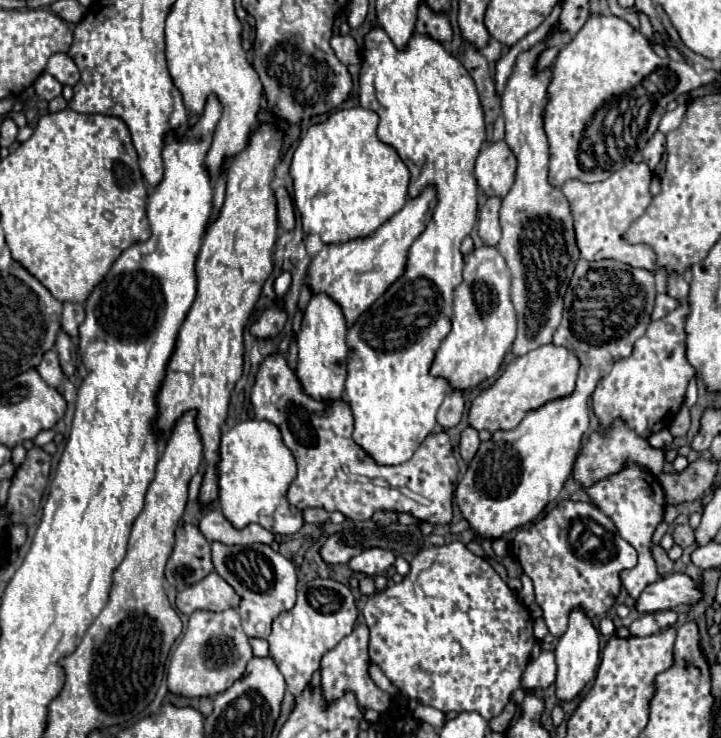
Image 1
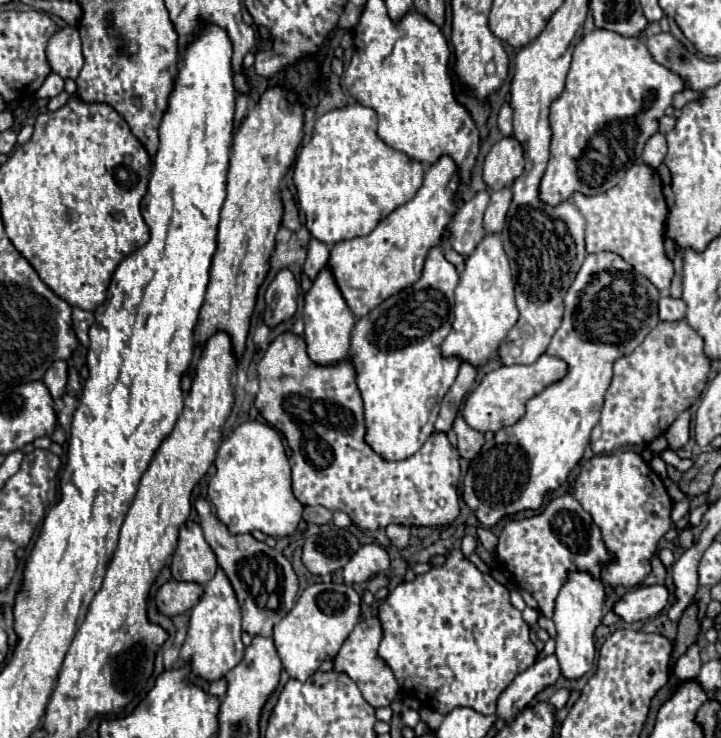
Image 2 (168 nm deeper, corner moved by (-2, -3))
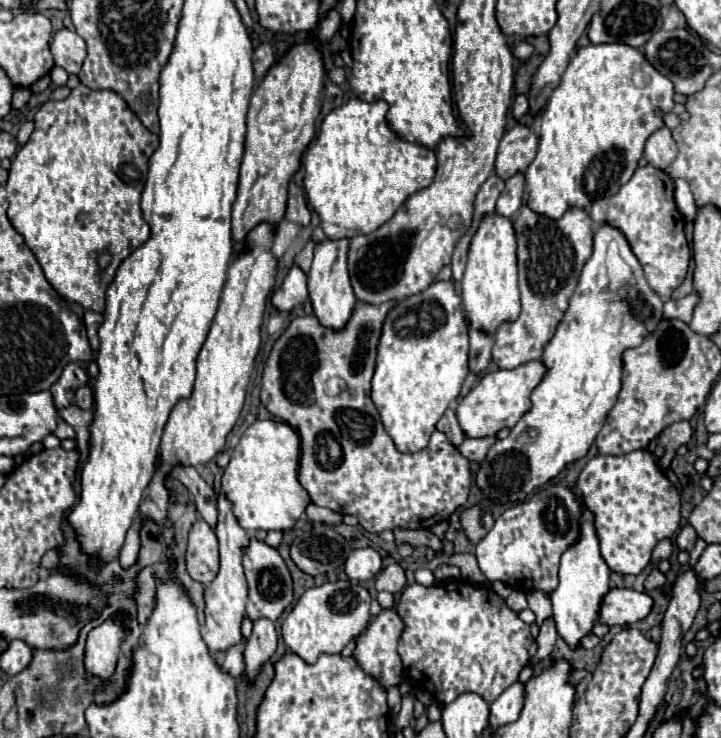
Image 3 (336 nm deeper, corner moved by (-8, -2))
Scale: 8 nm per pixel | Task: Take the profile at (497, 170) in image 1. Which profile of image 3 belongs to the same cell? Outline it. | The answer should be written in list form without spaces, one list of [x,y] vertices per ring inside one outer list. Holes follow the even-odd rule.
[[[515,124],[499,142],[495,174],[501,180],[509,180],[511,176],[525,172],[537,154],[537,136],[521,124]]]

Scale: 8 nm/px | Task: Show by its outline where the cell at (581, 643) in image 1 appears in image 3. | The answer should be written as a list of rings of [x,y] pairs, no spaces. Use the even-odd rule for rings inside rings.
[[[583,512],[581,522],[581,538],[573,544],[563,556],[559,566],[559,586],[549,594],[553,602],[553,620],[557,624],[557,634],[567,642],[571,650],[581,648],[581,638],[591,634],[593,626],[599,622],[599,606],[603,602],[603,594],[609,590],[609,566],[603,562],[599,552],[599,540],[593,528],[591,512]]]

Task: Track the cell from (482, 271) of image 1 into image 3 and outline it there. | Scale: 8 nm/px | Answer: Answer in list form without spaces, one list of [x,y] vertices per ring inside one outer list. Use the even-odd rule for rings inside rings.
[[[499,214],[485,216],[471,240],[467,268],[461,280],[465,322],[471,328],[483,330],[485,334],[495,334],[495,330],[503,322],[515,322],[515,318],[519,318],[521,304],[519,304],[515,250],[517,250],[517,242],[511,220]]]

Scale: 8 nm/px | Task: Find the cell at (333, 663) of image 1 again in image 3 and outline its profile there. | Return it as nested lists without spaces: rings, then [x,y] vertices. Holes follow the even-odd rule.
[[[381,610],[381,614],[375,616],[375,620],[365,628],[365,632],[355,638],[357,640],[355,650],[353,650],[355,662],[363,668],[365,674],[375,678],[385,690],[401,684],[403,664],[397,654],[397,640],[401,636],[401,632],[403,632],[403,622],[401,622],[399,614],[395,610]]]

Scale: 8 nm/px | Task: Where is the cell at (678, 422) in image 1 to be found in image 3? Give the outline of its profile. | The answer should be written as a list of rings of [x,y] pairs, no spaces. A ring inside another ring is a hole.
[[[687,420],[675,422],[675,424],[667,426],[667,430],[663,430],[663,434],[659,436],[659,442],[665,446],[665,454],[658,461],[662,470],[669,468],[677,448],[681,444],[687,444],[691,440],[691,436],[693,436],[693,428]]]

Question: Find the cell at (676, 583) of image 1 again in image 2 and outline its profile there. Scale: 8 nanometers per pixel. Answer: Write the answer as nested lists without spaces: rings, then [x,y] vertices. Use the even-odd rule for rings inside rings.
[[[641,585],[633,591],[627,591],[613,605],[613,613],[627,623],[649,619],[665,609],[667,599],[669,599],[669,591],[663,585],[651,585],[651,587]]]

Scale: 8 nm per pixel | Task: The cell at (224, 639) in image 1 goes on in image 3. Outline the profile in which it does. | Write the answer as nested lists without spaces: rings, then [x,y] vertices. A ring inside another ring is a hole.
[[[219,494],[217,496],[219,506],[219,522],[215,528],[215,534],[219,538],[219,554],[221,554],[221,568],[217,578],[205,586],[205,628],[203,628],[203,640],[209,650],[213,652],[227,652],[229,648],[241,644],[241,622],[245,616],[245,604],[247,604],[247,582],[241,566],[241,548],[247,546],[247,532],[237,524],[231,502]]]

